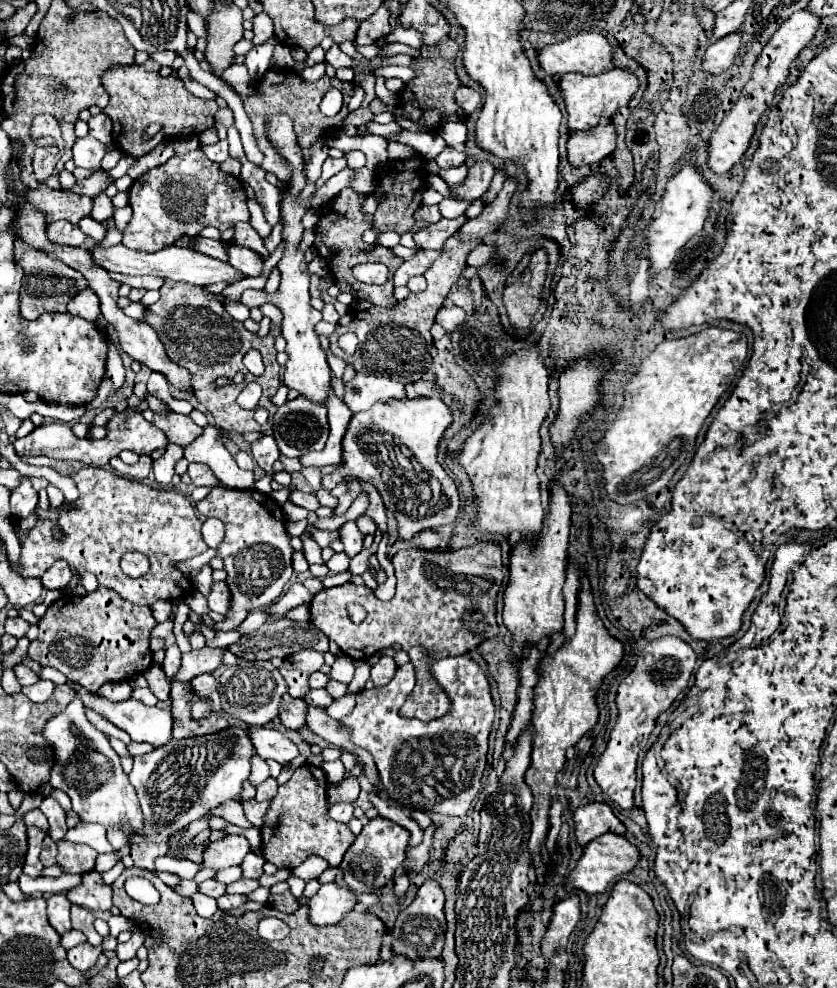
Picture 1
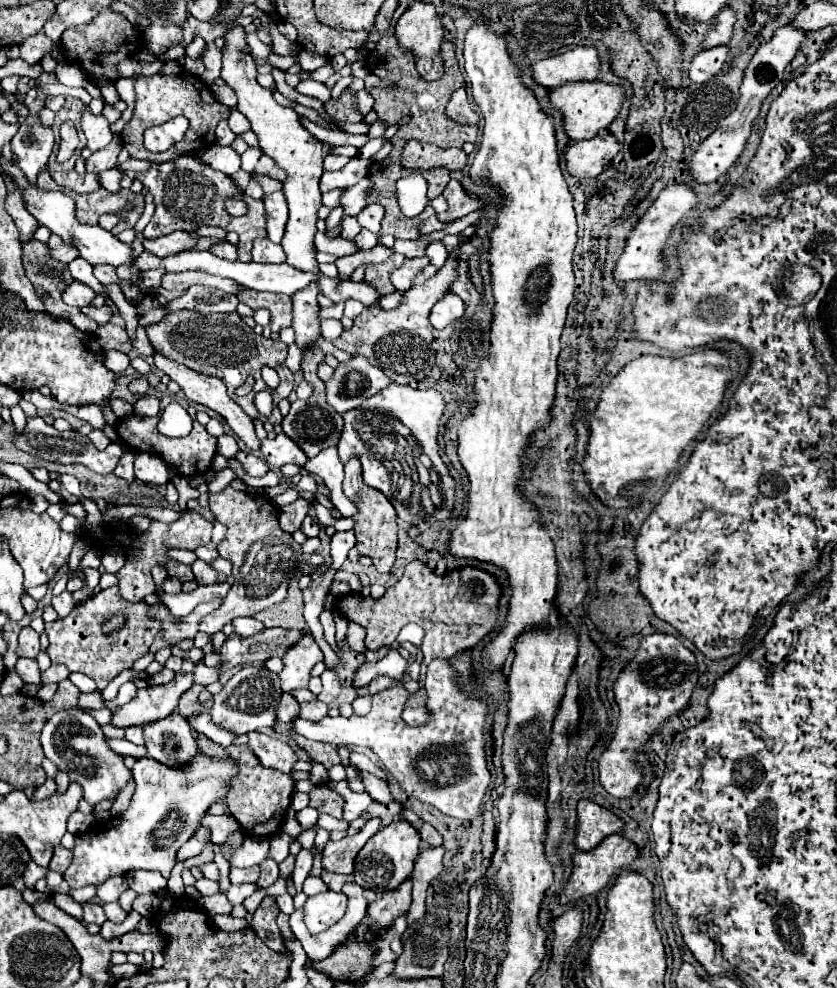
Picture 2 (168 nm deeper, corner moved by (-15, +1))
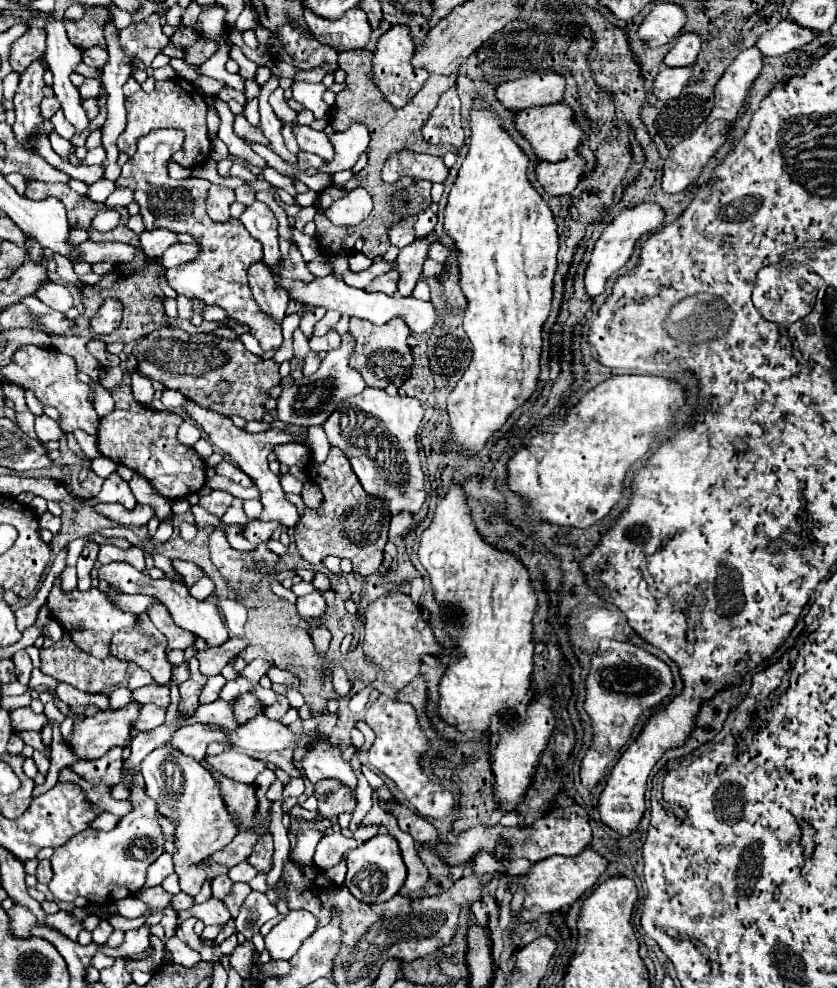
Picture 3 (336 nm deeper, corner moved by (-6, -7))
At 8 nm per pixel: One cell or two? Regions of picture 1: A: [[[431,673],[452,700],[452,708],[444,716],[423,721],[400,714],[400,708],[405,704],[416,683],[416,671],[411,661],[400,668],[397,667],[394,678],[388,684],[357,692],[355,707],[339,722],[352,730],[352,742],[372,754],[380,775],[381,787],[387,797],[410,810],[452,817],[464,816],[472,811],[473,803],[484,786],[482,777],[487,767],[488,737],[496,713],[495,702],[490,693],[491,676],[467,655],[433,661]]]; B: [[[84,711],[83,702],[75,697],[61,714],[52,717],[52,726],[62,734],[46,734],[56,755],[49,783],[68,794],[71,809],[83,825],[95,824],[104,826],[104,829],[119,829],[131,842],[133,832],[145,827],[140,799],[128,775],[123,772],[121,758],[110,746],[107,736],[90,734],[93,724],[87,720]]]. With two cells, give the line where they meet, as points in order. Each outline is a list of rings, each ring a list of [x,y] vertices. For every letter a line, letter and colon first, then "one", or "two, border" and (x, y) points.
A: one
B: one

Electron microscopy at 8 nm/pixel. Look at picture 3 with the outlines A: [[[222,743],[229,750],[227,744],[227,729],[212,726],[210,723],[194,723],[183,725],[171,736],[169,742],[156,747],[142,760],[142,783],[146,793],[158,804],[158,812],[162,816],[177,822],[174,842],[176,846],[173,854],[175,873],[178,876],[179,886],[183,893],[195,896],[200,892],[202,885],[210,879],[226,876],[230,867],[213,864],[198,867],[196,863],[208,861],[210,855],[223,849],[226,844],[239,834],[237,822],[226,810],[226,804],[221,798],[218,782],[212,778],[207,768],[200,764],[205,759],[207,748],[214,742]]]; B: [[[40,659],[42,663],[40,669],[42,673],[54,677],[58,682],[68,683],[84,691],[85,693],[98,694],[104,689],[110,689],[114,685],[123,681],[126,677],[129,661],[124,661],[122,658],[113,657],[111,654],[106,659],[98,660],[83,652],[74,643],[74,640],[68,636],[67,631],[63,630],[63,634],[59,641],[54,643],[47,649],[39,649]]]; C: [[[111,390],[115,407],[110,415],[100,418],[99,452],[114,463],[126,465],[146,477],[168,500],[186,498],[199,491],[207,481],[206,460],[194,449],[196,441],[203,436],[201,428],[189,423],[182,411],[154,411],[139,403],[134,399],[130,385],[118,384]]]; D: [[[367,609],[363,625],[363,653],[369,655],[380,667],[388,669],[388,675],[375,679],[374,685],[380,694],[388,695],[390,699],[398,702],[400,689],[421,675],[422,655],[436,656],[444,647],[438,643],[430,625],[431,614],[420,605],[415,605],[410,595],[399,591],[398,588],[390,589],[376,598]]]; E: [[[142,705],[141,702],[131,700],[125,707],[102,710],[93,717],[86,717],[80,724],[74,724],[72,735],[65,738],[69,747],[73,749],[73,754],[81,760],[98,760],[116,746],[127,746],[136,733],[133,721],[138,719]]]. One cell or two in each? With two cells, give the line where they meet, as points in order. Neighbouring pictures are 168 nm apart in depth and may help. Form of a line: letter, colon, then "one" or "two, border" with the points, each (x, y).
A: two, border (168, 744), (171, 744), (199, 762)
B: one
C: two, border (186, 418), (179, 425), (175, 436), (181, 442), (193, 446)
D: one
E: one

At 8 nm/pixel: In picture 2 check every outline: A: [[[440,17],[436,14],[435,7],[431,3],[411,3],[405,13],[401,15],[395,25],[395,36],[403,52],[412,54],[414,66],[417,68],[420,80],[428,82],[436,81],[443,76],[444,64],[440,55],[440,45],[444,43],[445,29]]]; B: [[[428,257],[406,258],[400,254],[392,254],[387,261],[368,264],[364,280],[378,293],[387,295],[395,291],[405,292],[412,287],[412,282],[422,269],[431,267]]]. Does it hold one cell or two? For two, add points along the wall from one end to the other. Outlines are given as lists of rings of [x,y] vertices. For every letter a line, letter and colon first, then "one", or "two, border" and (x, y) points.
A: one
B: two, border (405, 257), (389, 276), (390, 283), (396, 290)

